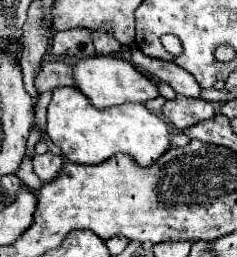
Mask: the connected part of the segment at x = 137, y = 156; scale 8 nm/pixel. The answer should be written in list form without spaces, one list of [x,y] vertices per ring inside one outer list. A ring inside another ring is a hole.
[[[73,86],[57,88],[53,92],[45,132],[51,142],[59,146],[65,160],[77,164],[99,164],[115,154],[127,154],[139,166],[149,166],[171,148],[169,124],[159,114],[149,112],[145,104],[133,102],[107,110],[97,110]]]

